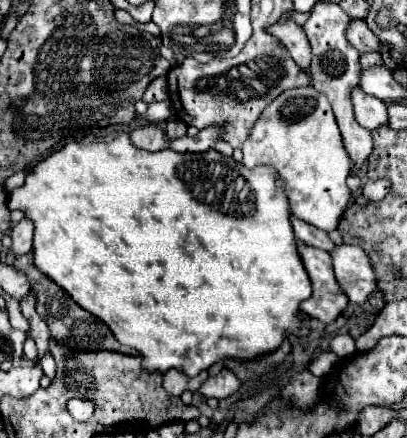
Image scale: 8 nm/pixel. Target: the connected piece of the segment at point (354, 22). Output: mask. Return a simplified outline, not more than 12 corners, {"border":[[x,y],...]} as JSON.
{"border":[[363,19],[349,21],[347,39],[359,53],[377,51],[379,39]]}

